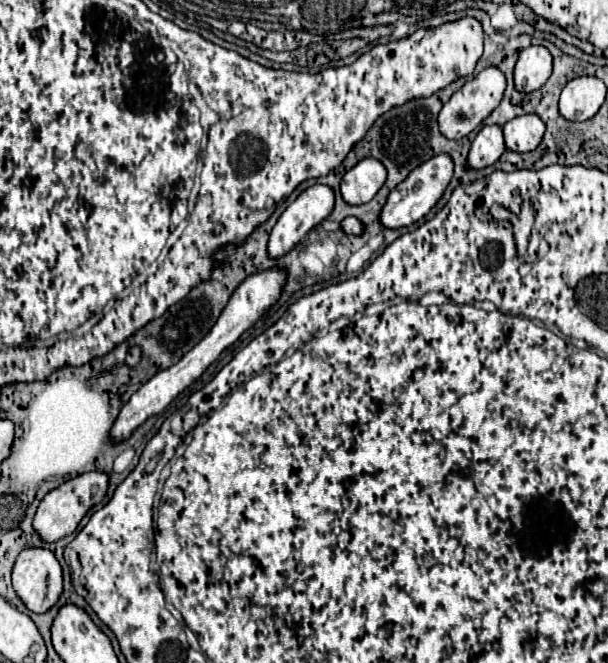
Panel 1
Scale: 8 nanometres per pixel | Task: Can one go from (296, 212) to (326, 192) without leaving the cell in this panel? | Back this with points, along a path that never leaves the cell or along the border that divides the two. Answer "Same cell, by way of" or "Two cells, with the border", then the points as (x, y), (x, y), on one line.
Same cell, by way of (302, 212)

